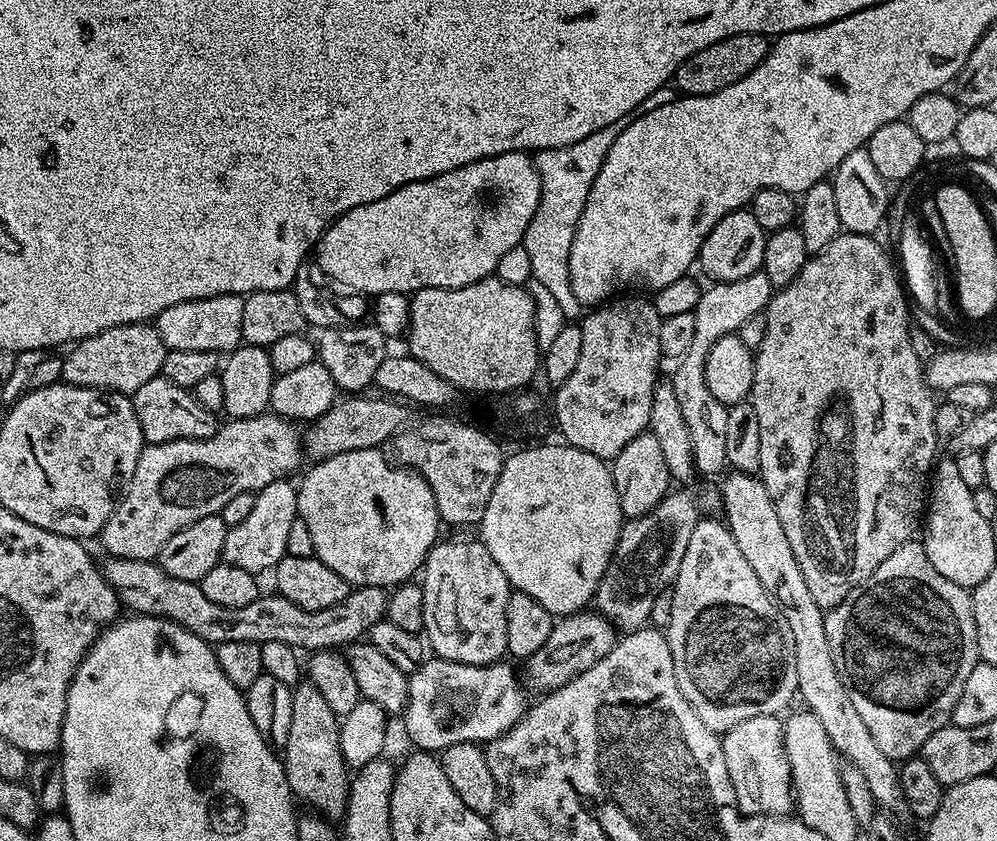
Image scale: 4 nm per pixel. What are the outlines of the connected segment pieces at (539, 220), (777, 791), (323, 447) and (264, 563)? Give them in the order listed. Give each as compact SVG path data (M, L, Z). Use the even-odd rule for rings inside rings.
M611 124L600 132L582 138L582 142L574 142L570 146L561 148L547 148L536 152L534 156L534 163L540 175L540 205L526 230L522 246L526 254L530 254L532 280L544 287L545 294L560 307L561 314L565 316L563 319L568 322L579 321L586 312L585 305L578 302L570 286L570 246L574 246L574 234L578 230L578 222L582 218L590 190L594 186L594 178L598 178L598 170L602 170L602 162L606 162L606 156L610 154L610 146L614 146L620 130L620 124Z
M779 715L746 718L723 733L720 745L734 786L736 805L745 816L788 816L794 808L792 767L784 749L784 726Z
M352 394L347 398L337 399L330 411L311 421L303 429L302 452L307 459L309 456L309 461L319 462L334 454L346 454L350 450L380 448L409 423L407 407L380 394L368 395L372 394Z
M288 478L270 482L270 486L261 488L256 493L256 501L254 507L250 509L250 515L243 522L238 522L238 526L229 528L226 534L223 563L238 566L253 574L261 574L260 572L266 571L267 568L268 571L275 569L276 563L288 555L287 542L290 526L298 517L297 485L291 484L292 482Z

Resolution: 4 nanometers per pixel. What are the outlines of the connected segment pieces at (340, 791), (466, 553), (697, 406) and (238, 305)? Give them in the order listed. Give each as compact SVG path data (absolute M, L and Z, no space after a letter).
M301 682L292 688L290 734L282 745L282 763L290 790L299 803L301 800L309 804L313 813L333 822L343 817L348 808L350 769L342 758L340 720L313 684Z
M476 538L441 539L424 562L422 583L423 635L427 647L431 651L433 648L439 659L470 666L486 666L505 659L506 602L514 589L483 542Z
M762 270L734 282L716 282L708 287L701 291L700 301L694 312L694 342L690 342L690 350L686 350L686 354L680 357L675 365L676 373L670 376L674 394L678 394L678 402L682 405L682 414L686 418L686 430L690 430L695 471L704 476L712 476L720 471L723 473L729 467L726 456L728 408L718 402L718 398L710 394L710 386L706 386L706 354L710 354L710 346L714 346L718 338L739 333L746 318L754 318L754 314L764 312L774 295L770 278L766 278Z
M215 296L205 300L182 302L162 310L154 326L162 338L164 347L174 350L210 350L227 354L242 343L242 306L244 296Z

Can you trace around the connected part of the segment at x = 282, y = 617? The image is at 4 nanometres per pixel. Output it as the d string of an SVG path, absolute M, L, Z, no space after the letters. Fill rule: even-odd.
M108 556L105 561L102 564L104 580L116 591L121 605L129 613L161 616L182 626L190 634L198 634L198 638L213 646L222 642L254 642L258 645L286 642L297 650L308 648L309 653L334 650L367 637L372 626L388 614L389 593L374 586L353 587L338 606L330 606L326 610L307 612L278 594L261 594L247 606L218 606L218 602L210 602L210 598L202 594L197 581L173 578L160 568L156 560Z

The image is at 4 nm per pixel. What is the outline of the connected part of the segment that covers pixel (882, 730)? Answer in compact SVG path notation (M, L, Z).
M913 538L907 540L902 546L898 546L898 550L894 550L894 554L890 554L890 558L886 558L886 562L882 562L882 566L878 566L878 570L874 570L874 574L870 574L868 581L860 585L855 592L846 594L846 598L842 598L838 606L827 609L824 621L826 622L826 639L830 642L830 654L834 654L834 666L838 666L842 686L846 686L846 694L850 694L850 702L854 702L862 722L866 722L870 734L874 734L874 742L878 745L878 750L882 750L882 754L886 754L886 758L894 762L903 762L915 757L923 749L926 738L930 738L934 730L943 728L951 721L952 711L958 702L958 694L962 694L962 686L966 686L966 678L970 678L970 670L974 670L974 666L980 660L971 591L955 585L949 578L938 574L938 571L930 564L930 559L927 558L923 543Z

